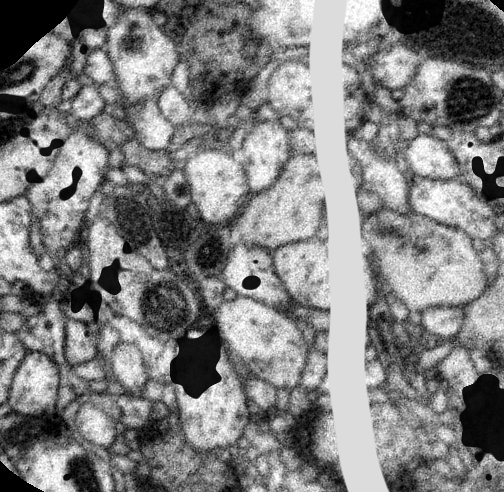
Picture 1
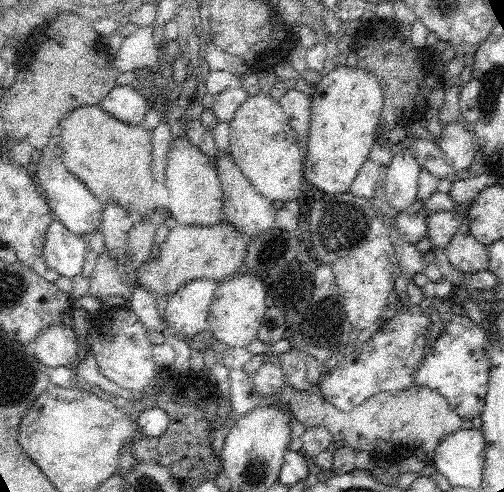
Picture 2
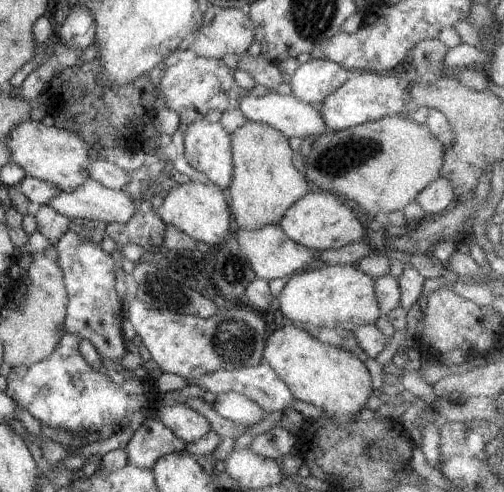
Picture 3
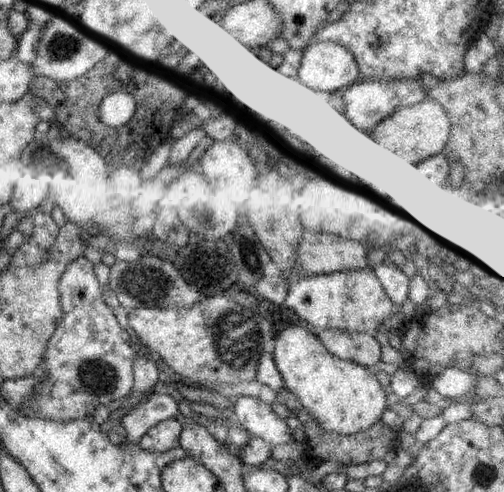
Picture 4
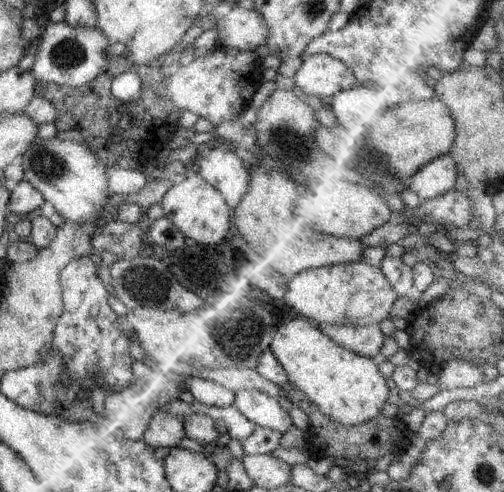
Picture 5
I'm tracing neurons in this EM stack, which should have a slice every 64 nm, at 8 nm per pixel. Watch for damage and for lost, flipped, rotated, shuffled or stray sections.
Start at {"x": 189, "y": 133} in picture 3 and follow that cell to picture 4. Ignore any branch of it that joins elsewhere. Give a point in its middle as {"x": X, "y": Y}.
{"x": 235, "y": 176}

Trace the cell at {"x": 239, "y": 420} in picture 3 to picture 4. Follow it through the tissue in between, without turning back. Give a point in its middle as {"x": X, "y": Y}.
{"x": 257, "y": 417}

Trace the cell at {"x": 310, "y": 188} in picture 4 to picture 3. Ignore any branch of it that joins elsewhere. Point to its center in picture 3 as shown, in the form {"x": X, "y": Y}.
{"x": 320, "y": 220}

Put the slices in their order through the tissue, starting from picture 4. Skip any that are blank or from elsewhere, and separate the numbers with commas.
4, 5, 2, 1, 3

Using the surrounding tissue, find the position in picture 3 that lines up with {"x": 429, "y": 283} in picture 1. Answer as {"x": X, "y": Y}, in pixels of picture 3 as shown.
{"x": 401, "y": 172}

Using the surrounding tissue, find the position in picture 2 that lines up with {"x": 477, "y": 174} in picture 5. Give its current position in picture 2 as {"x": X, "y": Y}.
{"x": 101, "y": 72}

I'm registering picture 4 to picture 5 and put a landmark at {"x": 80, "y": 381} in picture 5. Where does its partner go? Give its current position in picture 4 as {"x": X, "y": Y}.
{"x": 81, "y": 386}

